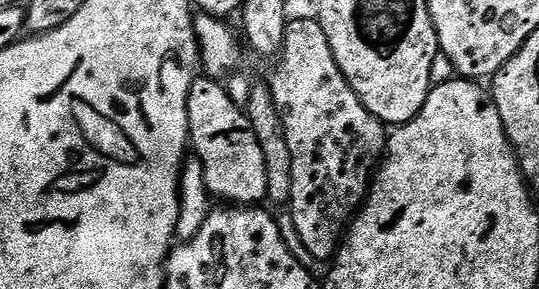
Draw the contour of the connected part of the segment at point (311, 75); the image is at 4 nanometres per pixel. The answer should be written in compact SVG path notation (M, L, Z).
M292 18L288 22L278 63L279 71L272 73L269 86L273 101L281 113L289 141L289 153L293 157L293 189L289 200L291 219L295 222L300 245L313 258L331 261L366 200L373 176L384 158L389 131L377 116L365 109L359 94L347 83L318 18Z

